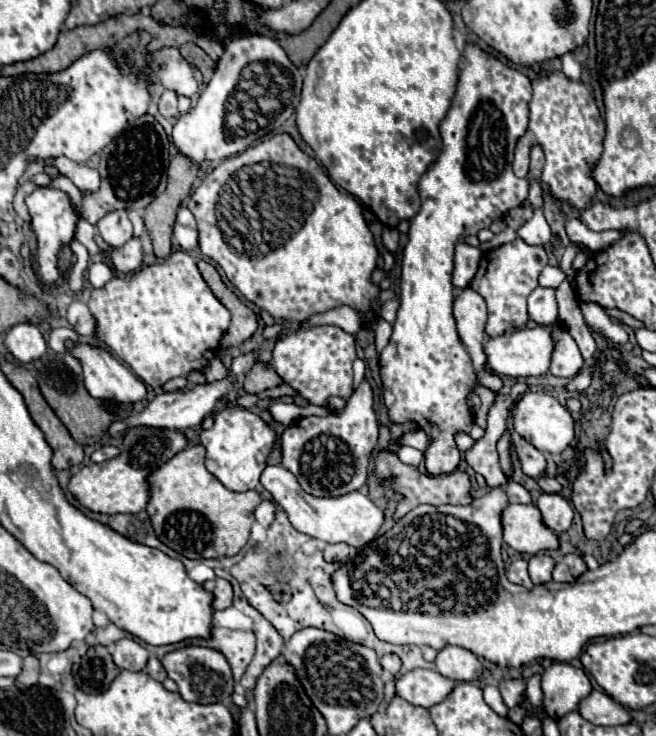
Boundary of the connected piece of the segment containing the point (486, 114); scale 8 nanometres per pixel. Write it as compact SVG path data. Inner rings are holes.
M469 43L463 51L463 71L459 75L459 83L457 83L457 91L455 91L455 97L451 101L451 109L447 113L447 117L443 119L441 123L441 139L443 139L443 149L437 157L437 161L431 165L431 169L421 177L419 181L419 191L421 191L421 211L411 219L411 227L409 227L409 243L405 245L403 249L403 271L401 271L401 307L399 307L399 313L397 313L397 319L393 323L393 335L391 335L391 341L389 345L377 355L377 361L379 361L379 367L381 367L381 385L383 385L383 403L387 407L387 415L393 423L397 425L403 425L407 421L411 421L413 425L417 425L421 431L425 431L431 441L423 453L425 457L425 467L427 467L427 473L429 475L447 475L447 473L453 473L459 469L461 465L461 451L457 449L455 445L455 435L457 433L469 433L471 427L475 425L473 423L473 411L469 409L467 405L467 397L471 393L471 389L475 389L477 385L477 379L475 379L475 371L471 367L471 357L469 353L465 351L465 347L461 345L459 341L459 335L457 335L457 327L455 327L455 319L453 319L453 285L451 285L451 273L453 273L453 253L455 253L455 243L459 237L467 237L467 235L477 235L481 229L489 227L493 223L495 217L503 217L509 209L513 207L519 207L525 199L527 199L527 191L529 191L529 183L531 179L535 179L535 175L541 175L543 171L543 163L545 163L545 157L543 157L543 149L539 145L533 145L531 147L531 165L529 165L529 173L527 177L519 179L515 177L513 169L511 169L511 163L513 163L513 149L515 149L515 141L525 135L527 127L529 127L529 99L531 99L531 81L527 75L511 69L511 67L505 67L501 61L493 59L491 55L487 55L485 51L481 51L477 45Z

